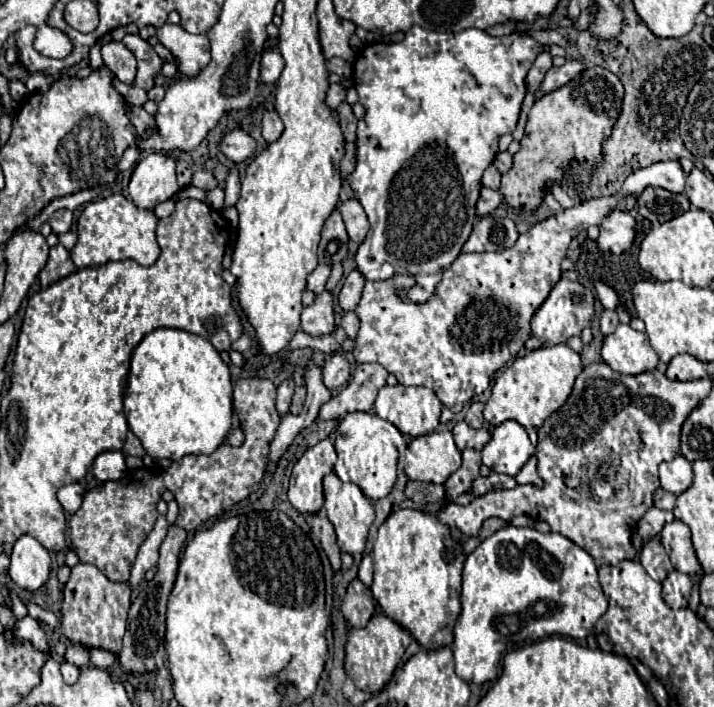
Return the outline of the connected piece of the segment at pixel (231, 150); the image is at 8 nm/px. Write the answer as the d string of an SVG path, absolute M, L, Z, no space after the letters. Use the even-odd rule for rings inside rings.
M234 129L234 131L228 131L226 137L222 139L222 145L220 145L222 153L232 159L234 163L242 163L246 161L248 157L254 155L256 151L256 141L242 129Z

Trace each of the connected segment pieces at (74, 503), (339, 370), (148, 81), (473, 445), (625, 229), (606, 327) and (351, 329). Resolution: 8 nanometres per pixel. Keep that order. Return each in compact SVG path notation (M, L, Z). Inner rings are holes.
M70 483L70 485L60 487L58 493L56 493L56 497L58 497L58 501L60 501L60 505L62 505L62 509L64 509L66 513L68 513L68 511L76 513L76 511L80 509L80 503L82 503L84 493L86 493L84 487L80 487L78 483Z
M334 353L326 363L324 363L324 385L328 389L338 389L350 379L350 365L342 353Z
M126 35L122 42L130 49L137 60L136 79L134 85L142 87L142 89L152 89L154 87L154 79L158 77L164 59L160 59L156 55L156 51L152 49L152 45L148 41L144 41L138 35Z
M464 421L456 423L454 429L454 441L456 441L456 447L460 451L464 449L476 449L476 451L482 451L482 447L490 441L490 431L488 429L472 429L470 425L466 425Z
M612 211L612 215L600 225L600 237L598 247L602 251L610 251L616 255L622 255L630 249L632 241L636 237L636 221L626 211Z
M604 311L602 317L600 317L600 331L602 331L602 335L614 333L616 327L618 327L618 315L616 315L616 311Z
M348 311L348 313L344 313L344 317L342 317L342 327L344 327L344 331L346 331L346 335L350 337L350 339L354 339L356 337L356 333L358 333L358 319L356 319L356 313L352 313L352 311Z

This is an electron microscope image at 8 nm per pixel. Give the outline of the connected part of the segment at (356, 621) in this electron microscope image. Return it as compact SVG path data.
M354 579L348 585L348 591L342 603L342 613L350 627L364 627L374 615L374 597L360 579Z

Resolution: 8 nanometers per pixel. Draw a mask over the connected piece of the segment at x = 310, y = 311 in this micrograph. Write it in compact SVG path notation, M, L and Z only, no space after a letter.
M328 291L320 293L314 301L314 305L302 309L302 323L300 329L306 331L312 337L328 335L334 331L334 303L332 295Z

